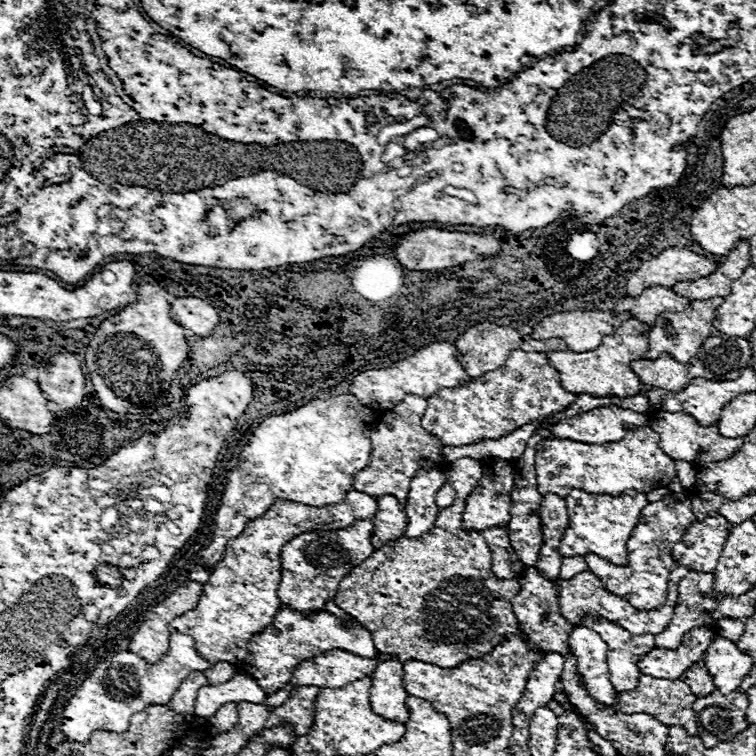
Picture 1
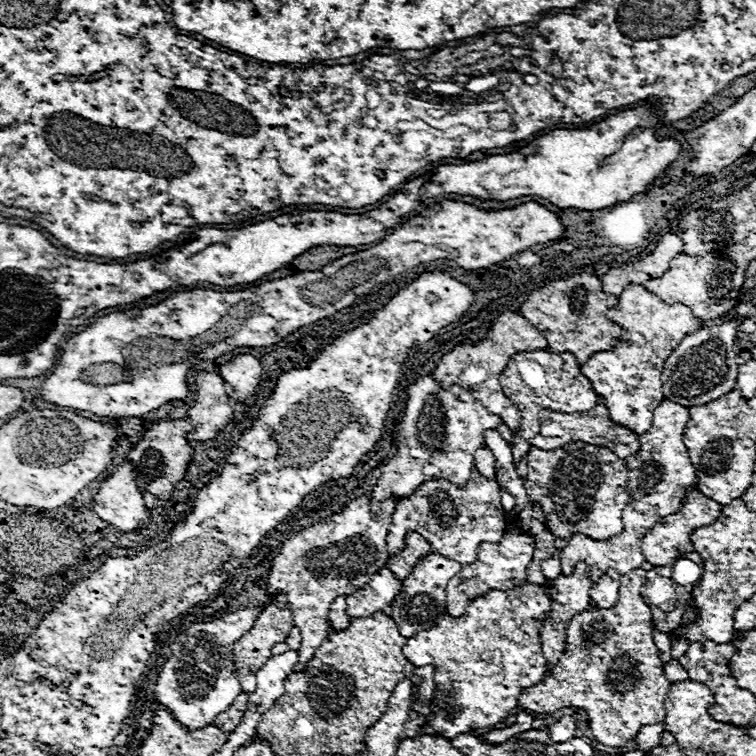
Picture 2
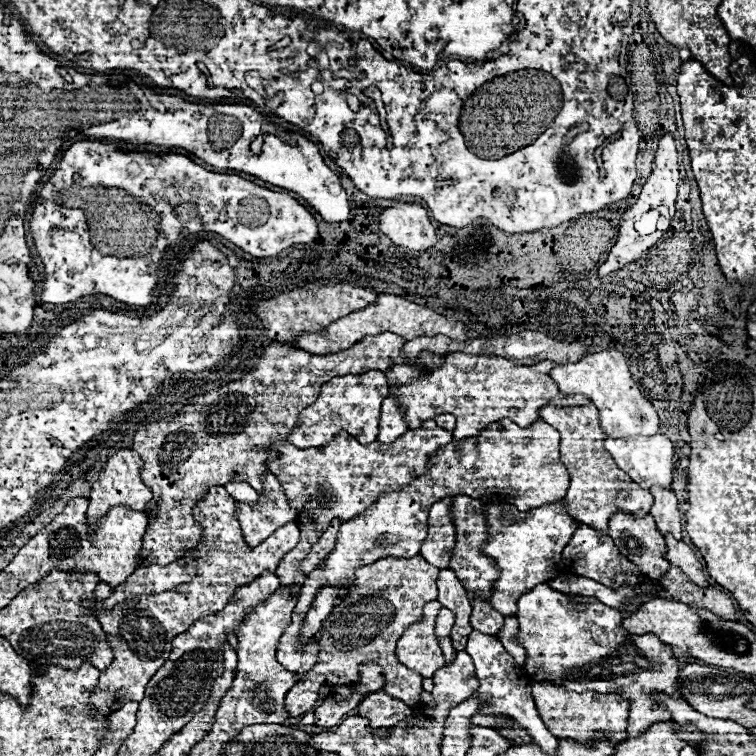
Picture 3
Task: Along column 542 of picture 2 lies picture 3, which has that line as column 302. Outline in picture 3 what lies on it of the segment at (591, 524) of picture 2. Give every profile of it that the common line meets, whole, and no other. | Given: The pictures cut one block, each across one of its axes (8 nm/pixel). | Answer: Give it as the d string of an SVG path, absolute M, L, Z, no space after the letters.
M428 420L424 426L420 426L420 430L408 430L390 444L382 444L378 440L360 444L356 438L344 432L336 434L328 446L312 450L298 450L286 440L272 442L266 464L282 484L288 504L296 510L296 516L306 510L312 522L316 522L316 530L322 534L334 518L346 522L374 504L380 494L390 490L394 492L410 484L414 476L428 470L424 468L426 462L448 442L452 442L452 432L436 426L434 420Z

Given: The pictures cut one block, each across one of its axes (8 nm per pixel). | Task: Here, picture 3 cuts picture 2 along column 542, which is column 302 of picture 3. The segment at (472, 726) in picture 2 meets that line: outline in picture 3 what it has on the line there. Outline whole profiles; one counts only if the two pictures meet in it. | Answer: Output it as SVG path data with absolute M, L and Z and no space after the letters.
M508 418L488 424L484 430L480 430L478 436L460 442L454 440L452 444L442 446L438 454L434 454L432 462L428 462L428 470L416 476L412 484L404 486L398 492L380 494L380 498L368 510L364 510L364 514L356 514L340 526L336 548L326 558L326 566L312 570L304 580L298 604L292 614L292 624L288 626L278 644L278 662L290 672L296 672L298 676L304 676L316 664L318 644L314 642L314 638L304 646L304 652L296 650L304 614L308 612L316 592L324 586L324 582L332 586L338 584L338 598L344 598L348 594L350 582L354 580L356 568L372 564L386 556L412 558L420 554L420 546L428 530L428 510L440 498L466 494L470 498L494 498L504 502L512 500L512 504L520 512L562 500L570 486L570 474L560 462L558 448L560 434L550 424L538 420L528 428L520 428Z

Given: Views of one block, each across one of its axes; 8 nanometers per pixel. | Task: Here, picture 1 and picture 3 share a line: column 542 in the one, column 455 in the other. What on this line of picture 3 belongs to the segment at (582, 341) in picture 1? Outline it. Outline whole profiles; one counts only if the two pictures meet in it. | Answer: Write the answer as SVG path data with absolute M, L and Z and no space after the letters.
M382 294L382 296L378 296L376 304L370 304L364 310L352 312L352 314L340 318L338 322L332 322L328 326L326 336L304 334L304 336L300 336L296 340L296 346L306 350L306 352L324 356L324 354L332 354L332 352L338 352L338 350L346 350L348 346L354 346L356 342L360 342L364 336L376 336L376 334L382 334L382 332L394 332L394 334L398 334L398 336L402 336L406 340L412 340L412 338L418 338L418 336L436 336L436 334L446 334L448 338L462 340L462 342L470 340L468 328L460 320L436 314L434 310L418 306L414 302L408 302L402 296Z

